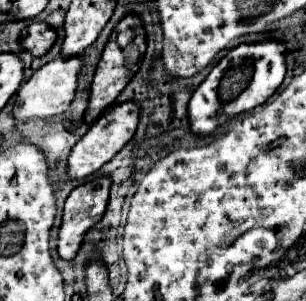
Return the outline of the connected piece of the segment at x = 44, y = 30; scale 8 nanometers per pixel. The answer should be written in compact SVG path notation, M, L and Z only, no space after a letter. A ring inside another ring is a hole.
M32 23L26 29L22 29L18 43L34 57L42 57L50 51L50 47L56 41L56 33L46 23Z

